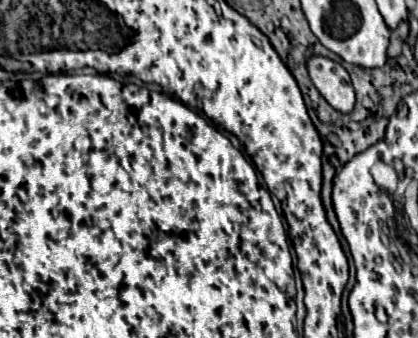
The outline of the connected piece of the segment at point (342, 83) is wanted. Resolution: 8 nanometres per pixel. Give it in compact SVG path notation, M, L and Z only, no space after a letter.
M312 56L308 60L308 74L312 84L334 110L342 114L350 114L354 110L354 88L342 64L324 56Z

